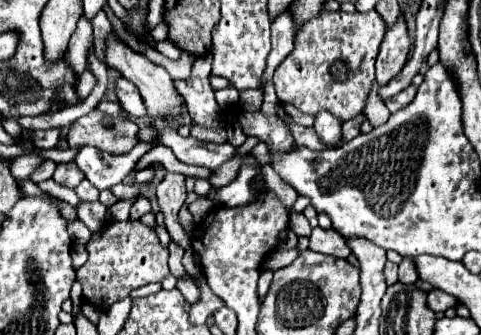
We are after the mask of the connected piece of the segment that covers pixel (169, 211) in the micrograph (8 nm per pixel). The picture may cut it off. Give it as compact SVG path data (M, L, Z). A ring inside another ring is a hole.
M168 172L166 178L158 184L158 206L164 214L164 226L170 234L170 240L186 250L190 248L190 236L186 234L184 226L178 222L178 210L186 200L184 180L186 176Z

